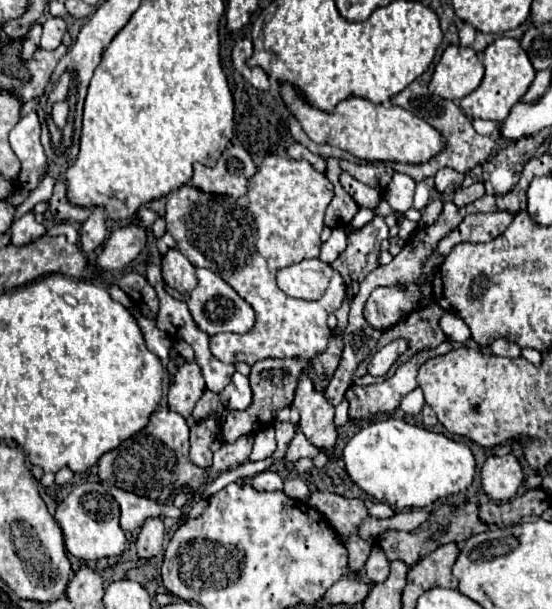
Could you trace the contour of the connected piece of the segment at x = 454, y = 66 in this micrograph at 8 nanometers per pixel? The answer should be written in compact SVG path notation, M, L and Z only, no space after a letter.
M447 46L435 66L429 90L449 100L461 100L471 94L483 78L483 64L473 48Z

